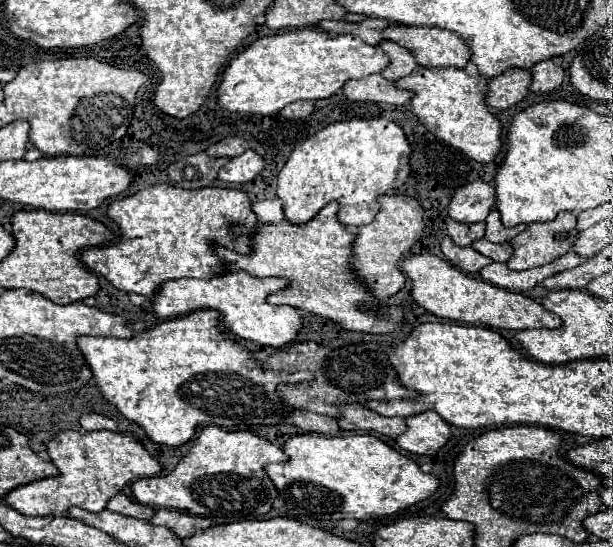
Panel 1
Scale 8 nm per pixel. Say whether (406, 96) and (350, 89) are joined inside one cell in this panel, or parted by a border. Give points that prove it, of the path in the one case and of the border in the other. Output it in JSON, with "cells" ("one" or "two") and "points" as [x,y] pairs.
{"cells":"one","points":[[376,92]]}

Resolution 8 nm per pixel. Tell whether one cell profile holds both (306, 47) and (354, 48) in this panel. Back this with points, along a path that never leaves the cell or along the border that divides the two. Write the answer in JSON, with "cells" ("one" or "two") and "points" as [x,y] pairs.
{"cells":"one","points":[[310,59],[340,62]]}

